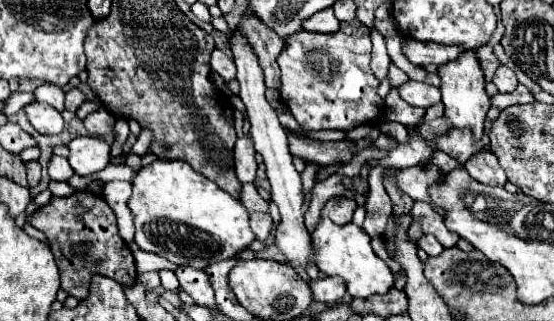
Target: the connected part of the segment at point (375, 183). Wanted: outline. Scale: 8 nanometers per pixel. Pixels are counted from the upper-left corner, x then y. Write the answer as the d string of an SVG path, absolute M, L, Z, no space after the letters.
M375 166L369 172L369 194L367 194L367 208L383 208L387 216L391 216L391 200L383 186L383 168Z

